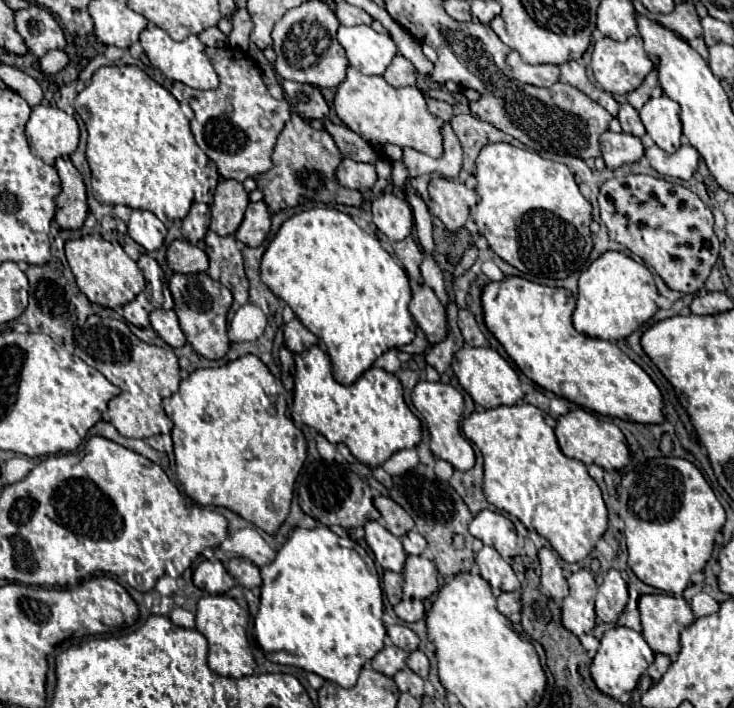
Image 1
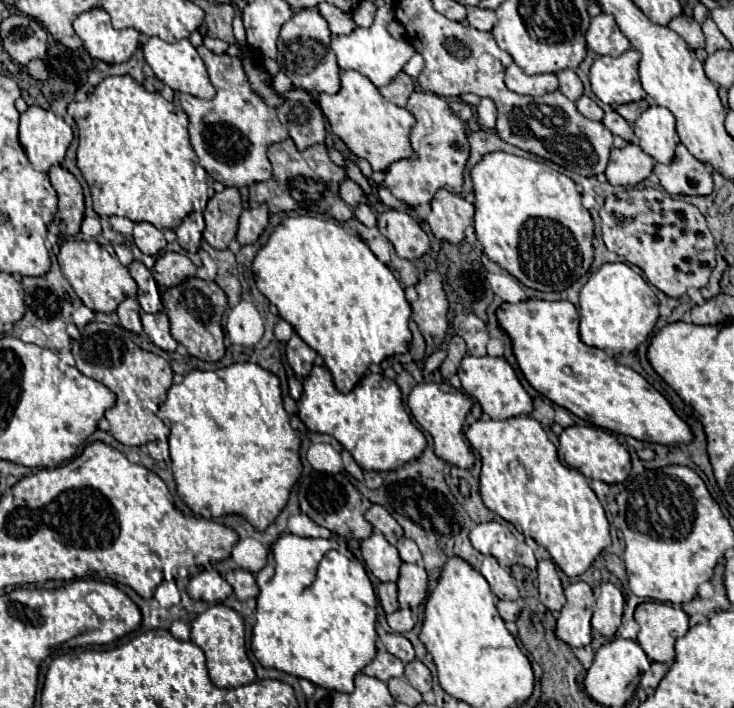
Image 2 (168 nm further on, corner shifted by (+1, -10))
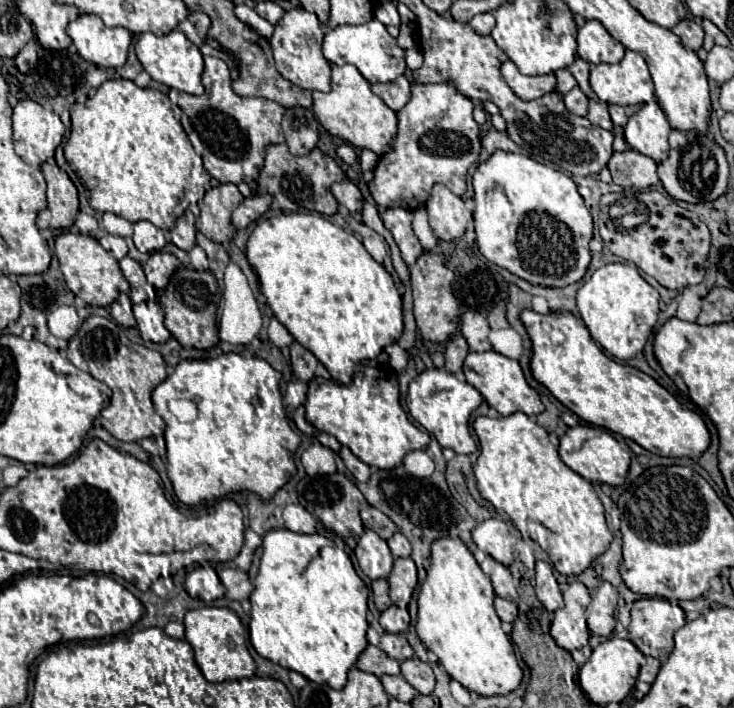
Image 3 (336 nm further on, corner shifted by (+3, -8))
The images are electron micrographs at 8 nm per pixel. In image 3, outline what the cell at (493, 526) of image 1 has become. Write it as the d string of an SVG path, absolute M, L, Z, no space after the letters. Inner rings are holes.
M484 520L472 530L472 538L478 544L480 550L488 552L494 560L502 562L504 566L510 566L514 562L514 550L512 550L512 534L508 530L508 524L504 520Z

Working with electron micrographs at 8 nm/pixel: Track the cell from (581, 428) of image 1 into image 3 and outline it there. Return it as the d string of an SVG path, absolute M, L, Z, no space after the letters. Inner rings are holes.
M598 426L568 428L566 434L560 438L558 452L564 464L572 468L576 474L586 478L588 482L602 482L608 486L624 484L628 476L628 466L630 466L630 454L632 454L624 440L618 440L614 434Z

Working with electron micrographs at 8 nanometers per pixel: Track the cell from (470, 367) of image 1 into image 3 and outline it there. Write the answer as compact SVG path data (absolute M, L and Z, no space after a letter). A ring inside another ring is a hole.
M494 350L470 352L464 360L464 376L466 376L466 382L472 384L484 396L484 400L492 408L496 408L502 416L510 416L514 412L524 412L528 416L536 416L536 414L544 412L544 404L542 404L538 392L526 382L518 360L510 360Z

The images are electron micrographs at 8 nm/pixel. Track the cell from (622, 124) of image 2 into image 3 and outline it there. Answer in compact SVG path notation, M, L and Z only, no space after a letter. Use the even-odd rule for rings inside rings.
M590 100L586 118L588 118L594 126L600 126L600 128L604 128L604 130L612 130L612 120L610 120L610 116L608 116L606 104L600 104L600 102L596 102L596 100Z

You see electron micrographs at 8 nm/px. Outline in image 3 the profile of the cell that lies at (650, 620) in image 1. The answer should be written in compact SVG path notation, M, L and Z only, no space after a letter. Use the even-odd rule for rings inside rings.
M658 597L640 598L632 606L630 642L644 656L664 662L674 648L674 630L684 626L685 619L685 612L677 602Z

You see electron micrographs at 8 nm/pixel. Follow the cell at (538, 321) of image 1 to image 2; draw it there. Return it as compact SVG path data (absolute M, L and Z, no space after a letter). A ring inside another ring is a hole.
M524 300L518 304L504 302L496 310L498 324L502 330L510 336L512 340L512 352L516 356L518 368L524 374L524 378L530 382L534 390L544 394L548 400L554 404L570 410L578 418L600 426L604 430L610 430L614 434L624 434L632 436L636 440L646 440L654 444L666 444L666 446L676 446L676 444L688 444L692 440L692 432L678 418L678 414L672 410L668 400L654 388L650 386L638 372L632 368L616 362L610 358L604 350L590 348L580 340L578 334L578 310L570 302L548 302L548 300Z

